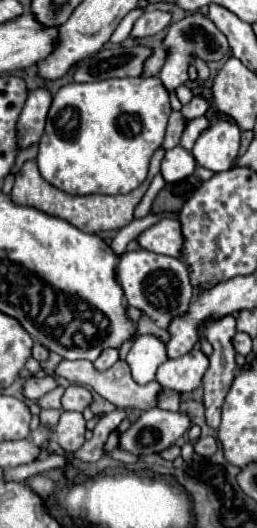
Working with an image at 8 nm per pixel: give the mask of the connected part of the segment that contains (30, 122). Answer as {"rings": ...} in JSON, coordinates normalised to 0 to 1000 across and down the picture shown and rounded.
{"rings":[[[171,161],[109,176],[109,188],[93,195],[93,206],[78,214],[70,241],[62,241],[78,278],[109,278],[156,267],[195,195],[202,195],[202,176]]]}

